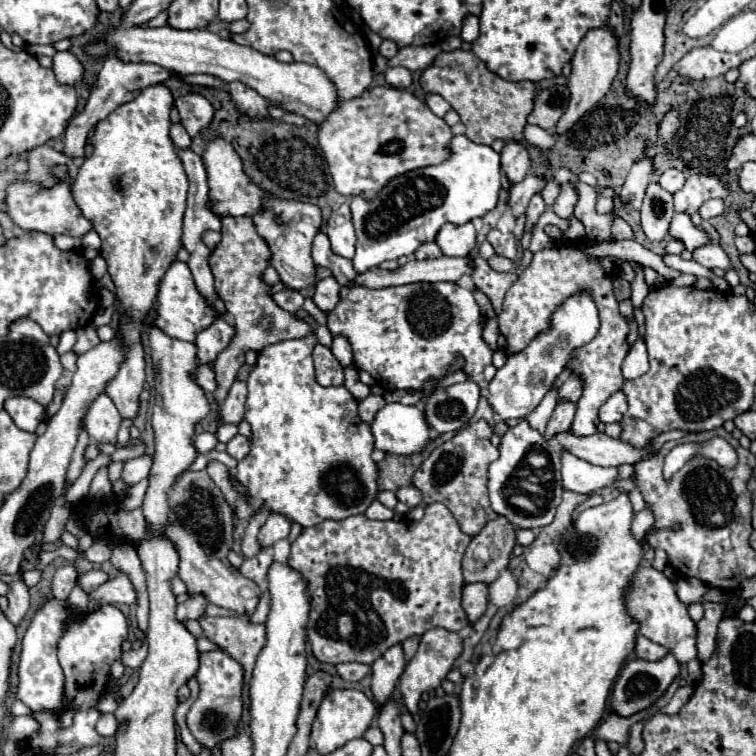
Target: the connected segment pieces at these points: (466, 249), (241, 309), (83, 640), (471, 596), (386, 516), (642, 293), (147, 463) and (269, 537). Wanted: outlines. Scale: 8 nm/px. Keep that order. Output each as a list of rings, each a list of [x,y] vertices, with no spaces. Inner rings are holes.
[[[447,224],[437,234],[437,246],[445,256],[467,256],[475,248],[475,232],[473,224]]]
[[[229,216],[229,218],[221,218],[221,222],[223,222],[223,230],[221,230],[223,240],[211,252],[209,266],[215,276],[217,296],[225,302],[227,312],[235,318],[235,336],[231,340],[231,344],[219,354],[219,358],[213,364],[215,378],[219,384],[219,388],[215,392],[217,404],[221,404],[225,400],[231,384],[235,382],[237,370],[245,362],[245,354],[249,350],[259,352],[261,348],[265,348],[269,344],[289,340],[289,338],[301,338],[311,332],[309,324],[305,324],[303,320],[281,310],[273,302],[273,298],[267,294],[269,286],[259,276],[269,266],[271,252],[269,252],[269,246],[259,238],[255,224],[251,222],[251,216],[241,216],[241,218]]]
[[[101,606],[93,612],[71,612],[67,620],[63,622],[63,636],[57,644],[59,664],[65,672],[65,694],[63,704],[65,710],[73,712],[73,724],[71,728],[61,726],[61,714],[59,712],[33,712],[31,716],[39,722],[39,732],[23,742],[23,750],[51,750],[53,754],[73,754],[79,746],[93,746],[101,742],[101,736],[95,730],[95,722],[101,716],[99,710],[95,710],[95,704],[101,700],[101,696],[107,690],[107,678],[111,674],[111,666],[115,660],[121,658],[121,644],[127,640],[129,626],[123,612],[115,606]]]
[[[467,584],[463,588],[463,610],[467,620],[477,622],[487,608],[487,584]]]
[[[375,500],[375,502],[369,506],[369,510],[365,512],[365,516],[367,516],[367,518],[375,518],[375,520],[391,520],[391,518],[395,516],[395,512],[389,510],[389,508],[385,508],[381,502]]]
[[[631,262],[631,266],[635,268],[635,272],[637,272],[637,276],[635,276],[635,280],[631,282],[631,302],[637,306],[637,308],[641,308],[643,304],[643,298],[649,294],[649,288],[647,288],[647,284],[645,284],[645,278],[643,278],[643,270],[641,270],[641,266],[639,264],[635,264],[635,262]]]
[[[139,456],[139,458],[131,458],[123,462],[123,472],[121,472],[121,480],[127,486],[135,486],[139,480],[147,478],[149,470],[151,470],[151,456]]]
[[[271,514],[265,522],[265,526],[261,526],[257,540],[259,540],[261,548],[269,548],[277,540],[287,538],[287,534],[289,534],[289,520],[283,514]]]

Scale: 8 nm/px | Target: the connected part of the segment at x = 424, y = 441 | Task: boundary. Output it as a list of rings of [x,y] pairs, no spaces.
[[[387,404],[377,412],[371,430],[375,448],[387,454],[419,454],[431,442],[431,426],[427,426],[427,418],[423,418],[423,410],[417,406]]]

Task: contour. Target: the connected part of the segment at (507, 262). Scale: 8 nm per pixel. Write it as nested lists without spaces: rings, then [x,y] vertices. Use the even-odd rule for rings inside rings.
[[[499,254],[491,256],[487,262],[489,262],[489,266],[491,266],[493,270],[497,270],[497,272],[509,272],[509,270],[515,266],[515,262],[513,262],[511,258],[503,258],[503,256],[499,256]]]

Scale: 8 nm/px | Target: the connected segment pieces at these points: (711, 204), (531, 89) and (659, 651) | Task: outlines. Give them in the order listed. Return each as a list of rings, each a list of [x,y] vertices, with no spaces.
[[[707,200],[707,202],[699,208],[699,214],[701,214],[703,220],[711,220],[711,218],[723,214],[723,212],[725,212],[723,200]]]
[[[465,50],[441,52],[435,58],[433,66],[423,70],[419,82],[425,92],[441,94],[451,104],[451,108],[461,116],[461,122],[467,128],[467,138],[471,138],[473,142],[491,144],[497,138],[505,142],[523,142],[523,126],[527,124],[527,116],[533,110],[533,98],[537,92],[533,82],[503,80],[497,74],[489,72],[473,52]]]
[[[639,634],[639,636],[637,636],[635,654],[637,654],[639,658],[643,658],[643,660],[655,662],[655,660],[661,660],[665,654],[669,654],[669,650],[663,648],[663,646],[659,646],[659,644],[655,644],[655,642],[651,642],[649,638],[645,638],[645,636]]]

